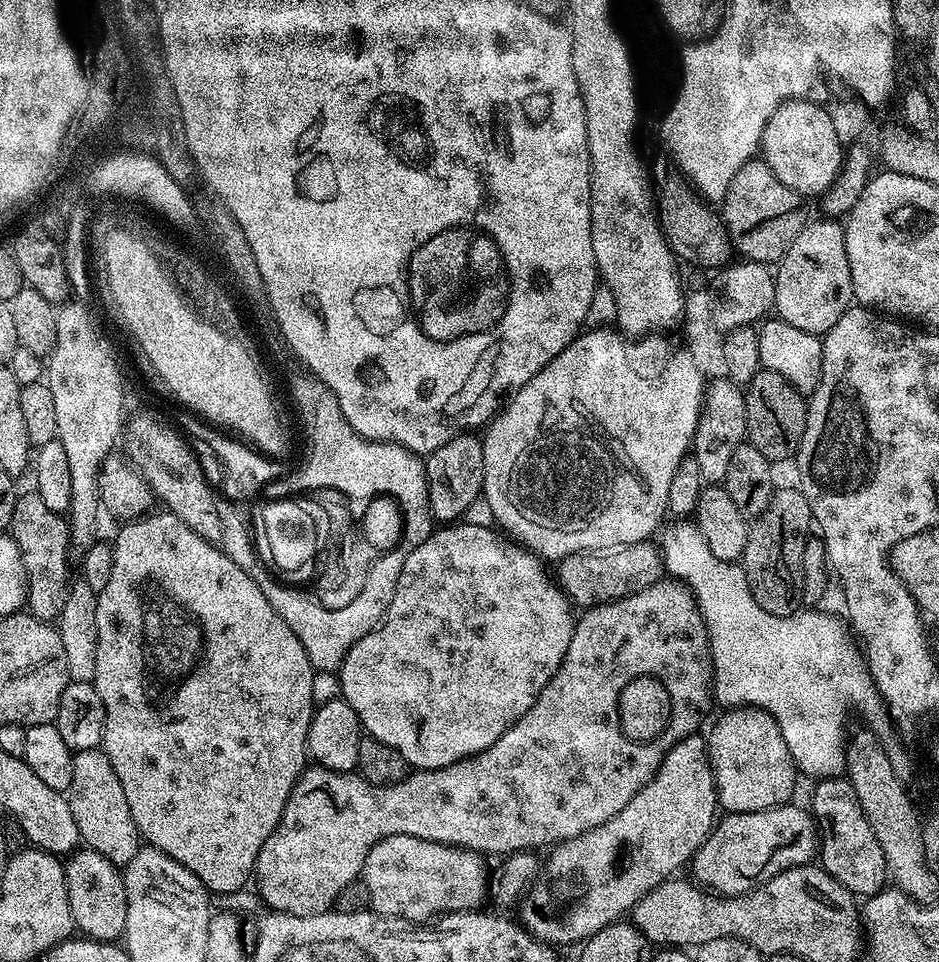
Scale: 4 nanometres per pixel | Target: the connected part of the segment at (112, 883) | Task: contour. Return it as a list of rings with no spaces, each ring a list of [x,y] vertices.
[[[87,846],[71,853],[64,864],[64,877],[70,898],[72,923],[89,940],[116,942],[125,935],[127,920],[126,886],[117,865]]]

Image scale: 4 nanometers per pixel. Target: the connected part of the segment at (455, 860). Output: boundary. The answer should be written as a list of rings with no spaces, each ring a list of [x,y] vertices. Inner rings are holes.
[[[391,836],[370,854],[366,854],[362,879],[370,890],[371,911],[379,916],[393,916],[413,922],[428,922],[450,912],[467,912],[481,907],[480,899],[485,899],[488,890],[489,873],[484,872],[485,857],[478,852],[469,852],[467,848],[451,848],[449,844],[430,842],[413,836]]]

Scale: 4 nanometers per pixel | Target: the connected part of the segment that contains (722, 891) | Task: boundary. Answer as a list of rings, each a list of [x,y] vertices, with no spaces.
[[[789,802],[778,808],[767,808],[757,812],[727,813],[713,827],[712,833],[706,837],[696,855],[692,857],[691,879],[699,887],[711,889],[713,893],[721,896],[743,896],[744,893],[751,892],[758,885],[774,878],[782,870],[809,863],[818,852],[818,824],[807,807],[795,808],[794,805],[795,803]]]

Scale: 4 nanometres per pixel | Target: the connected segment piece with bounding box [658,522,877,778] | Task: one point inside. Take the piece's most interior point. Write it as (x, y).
(800, 668)

